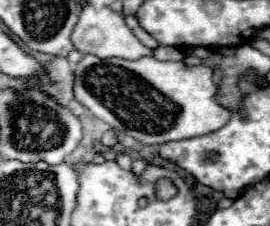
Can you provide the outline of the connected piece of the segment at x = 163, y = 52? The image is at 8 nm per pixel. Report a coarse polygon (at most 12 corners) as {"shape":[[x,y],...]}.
{"shape":[[155,48],[157,60],[183,60],[179,48]]}

